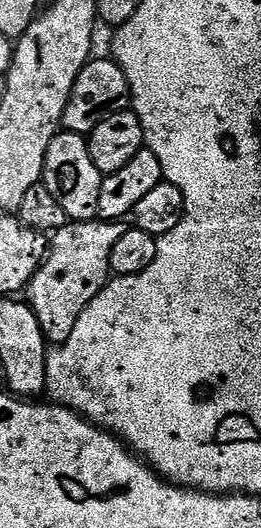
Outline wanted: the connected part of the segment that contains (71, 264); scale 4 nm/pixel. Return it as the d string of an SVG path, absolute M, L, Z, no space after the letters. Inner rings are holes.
M96 218L68 222L50 237L47 256L25 289L25 303L37 314L48 345L62 346L66 342L69 334L73 334L73 326L77 326L77 318L81 318L81 310L85 310L112 279L109 254L113 254L113 246L127 230L126 223Z

